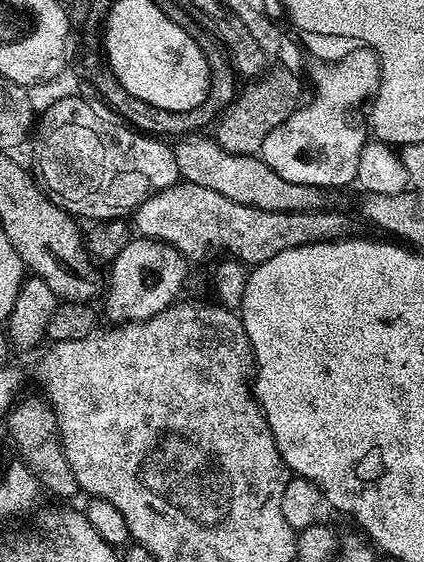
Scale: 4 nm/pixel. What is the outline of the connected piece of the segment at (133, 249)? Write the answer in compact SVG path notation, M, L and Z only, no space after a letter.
M130 237L129 243L115 256L108 267L107 285L103 290L105 314L110 323L142 322L178 301L181 288L188 276L187 259L171 244L154 238Z

